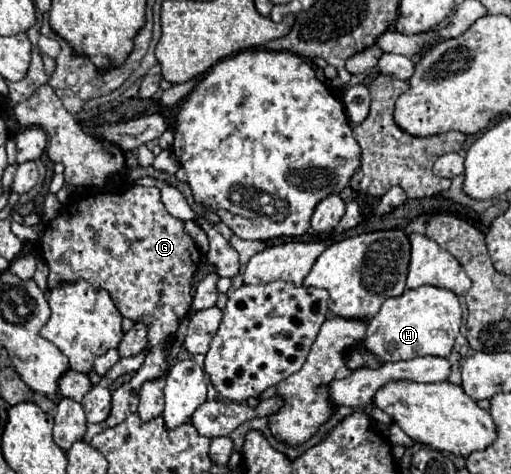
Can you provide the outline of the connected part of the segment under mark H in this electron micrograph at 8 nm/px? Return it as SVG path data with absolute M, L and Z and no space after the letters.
M440 287L408 289L400 297L390 297L382 303L380 311L368 321L364 347L378 355L382 361L404 361L422 355L448 357L454 339L462 325L462 307L458 295Z

